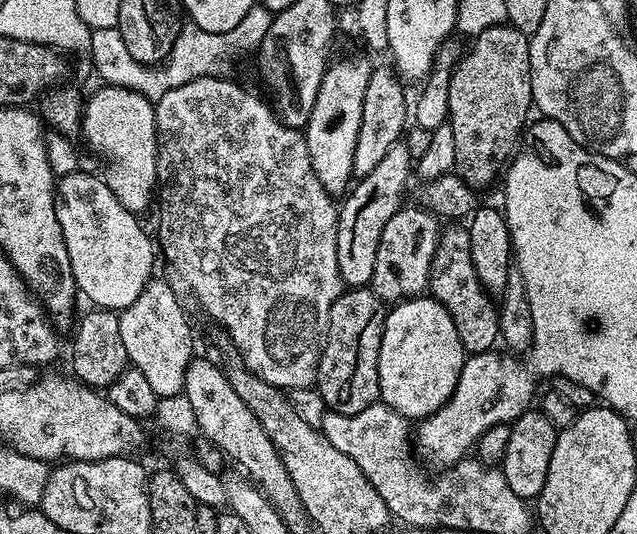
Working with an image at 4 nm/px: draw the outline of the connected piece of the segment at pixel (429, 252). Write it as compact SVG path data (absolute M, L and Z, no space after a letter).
M418 206L399 208L397 214L385 222L385 230L381 230L381 242L377 242L377 263L373 265L373 278L369 285L371 291L384 302L424 295L431 282L431 267L440 231L441 220L434 212Z

